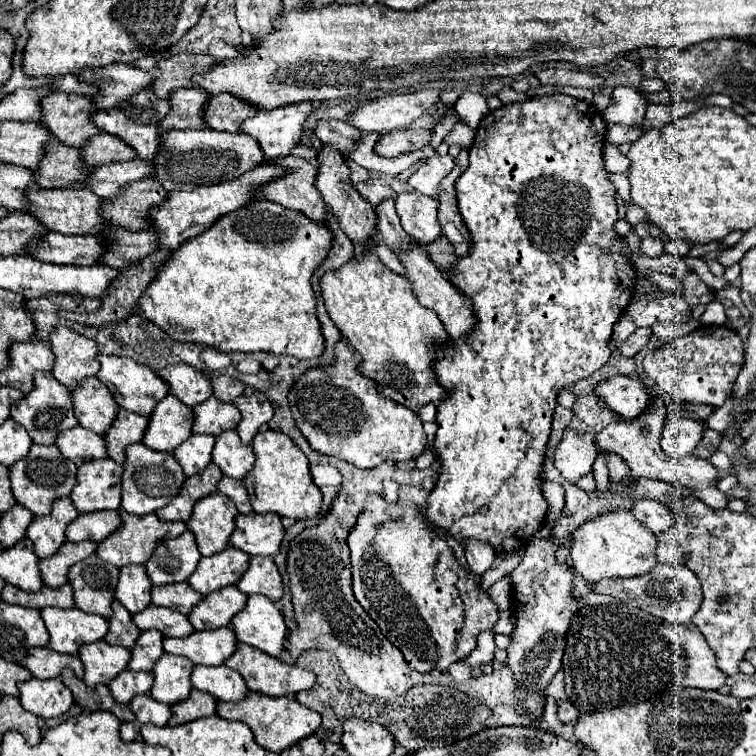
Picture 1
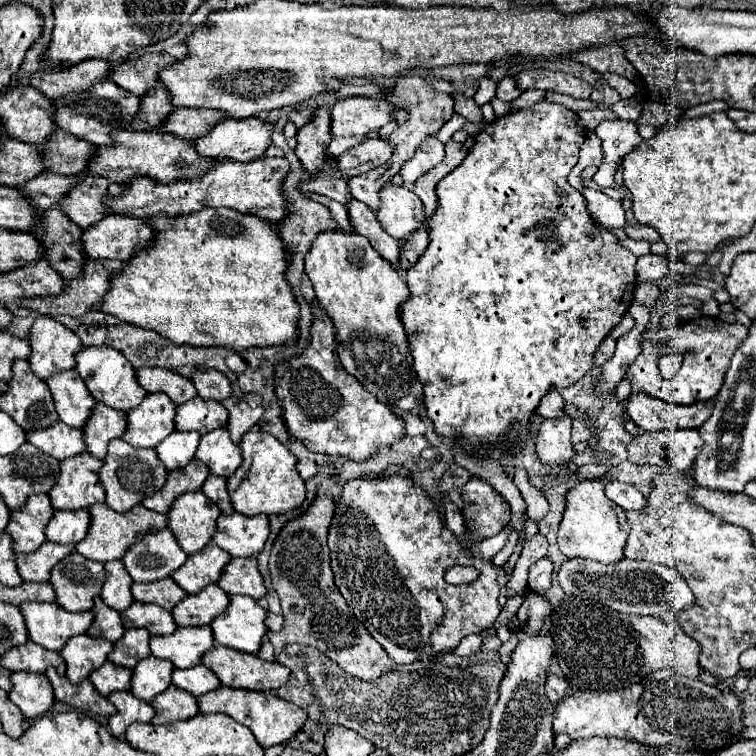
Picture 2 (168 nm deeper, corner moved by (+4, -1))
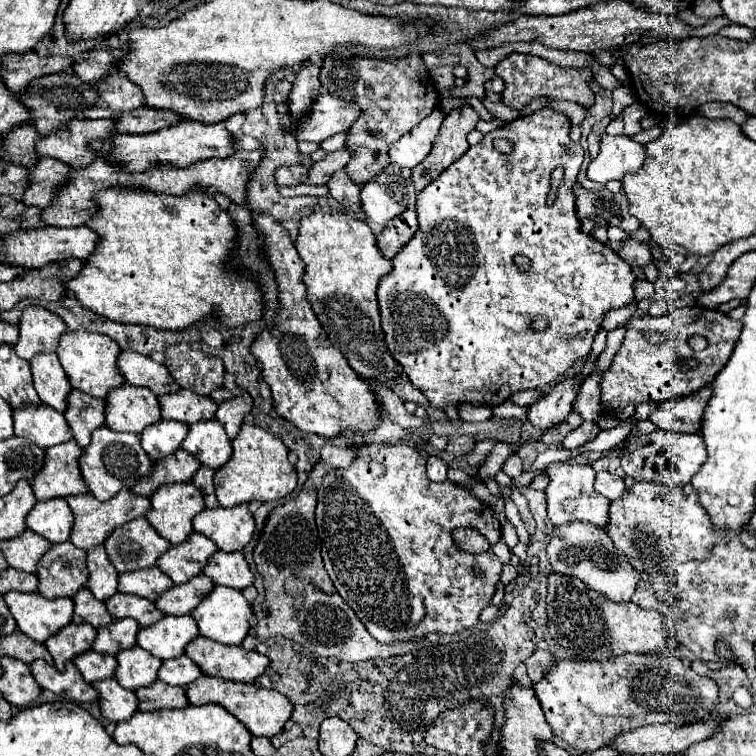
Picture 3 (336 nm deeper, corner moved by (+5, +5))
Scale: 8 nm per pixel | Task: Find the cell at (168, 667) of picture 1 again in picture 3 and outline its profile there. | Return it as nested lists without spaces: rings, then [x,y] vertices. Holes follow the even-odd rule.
[[[139,646],[131,650],[121,650],[115,658],[119,664],[115,672],[115,680],[127,690],[151,686],[151,682],[157,680],[159,666],[163,664],[159,658],[155,658],[153,654],[149,654]]]

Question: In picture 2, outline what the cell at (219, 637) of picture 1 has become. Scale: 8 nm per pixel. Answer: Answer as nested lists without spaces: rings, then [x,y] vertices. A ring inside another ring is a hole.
[[[184,626],[168,636],[152,636],[150,652],[156,658],[172,662],[176,668],[192,668],[200,664],[200,656],[214,648],[210,626]]]

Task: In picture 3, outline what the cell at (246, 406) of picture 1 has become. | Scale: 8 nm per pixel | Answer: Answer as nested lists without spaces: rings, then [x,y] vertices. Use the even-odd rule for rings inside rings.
[[[219,388],[211,394],[211,398],[219,404],[215,420],[223,424],[223,428],[227,430],[227,436],[233,440],[239,434],[243,418],[253,410],[251,394],[245,388],[235,388],[235,390]]]

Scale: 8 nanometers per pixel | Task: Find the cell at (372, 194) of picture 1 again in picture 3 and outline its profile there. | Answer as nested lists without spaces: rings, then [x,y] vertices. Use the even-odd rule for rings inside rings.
[[[303,164],[281,166],[275,172],[275,178],[277,178],[279,186],[297,186],[297,184],[303,184],[303,174],[307,174],[307,166],[303,166]]]

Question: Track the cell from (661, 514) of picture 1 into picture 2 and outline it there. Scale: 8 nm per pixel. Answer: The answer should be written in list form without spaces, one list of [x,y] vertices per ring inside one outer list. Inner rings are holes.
[[[608,482],[604,486],[608,500],[618,504],[622,510],[640,510],[646,504],[646,498],[632,486],[624,482]]]

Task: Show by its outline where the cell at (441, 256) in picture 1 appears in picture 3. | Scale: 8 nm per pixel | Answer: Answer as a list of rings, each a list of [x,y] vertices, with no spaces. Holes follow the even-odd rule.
[[[415,208],[399,214],[399,218],[395,218],[377,236],[377,244],[379,244],[381,254],[391,260],[417,234],[417,226],[419,226],[419,220],[417,220],[417,214],[415,214]]]

